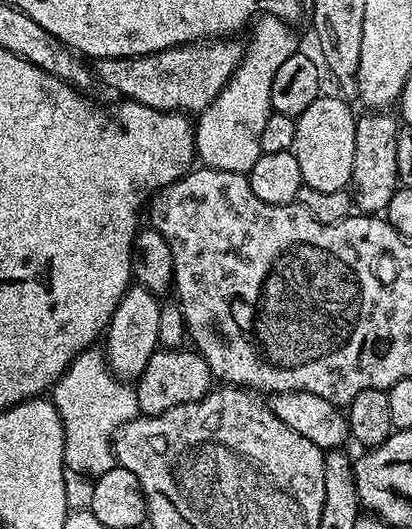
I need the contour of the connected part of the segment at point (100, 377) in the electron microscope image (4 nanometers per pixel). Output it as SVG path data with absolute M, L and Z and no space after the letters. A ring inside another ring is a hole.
M87 349L76 356L69 369L54 384L52 402L60 413L60 421L64 425L64 466L67 472L71 476L83 475L87 481L93 481L116 466L112 440L123 425L139 418L140 412L134 387L129 382L119 379L110 370L110 365L101 350Z

